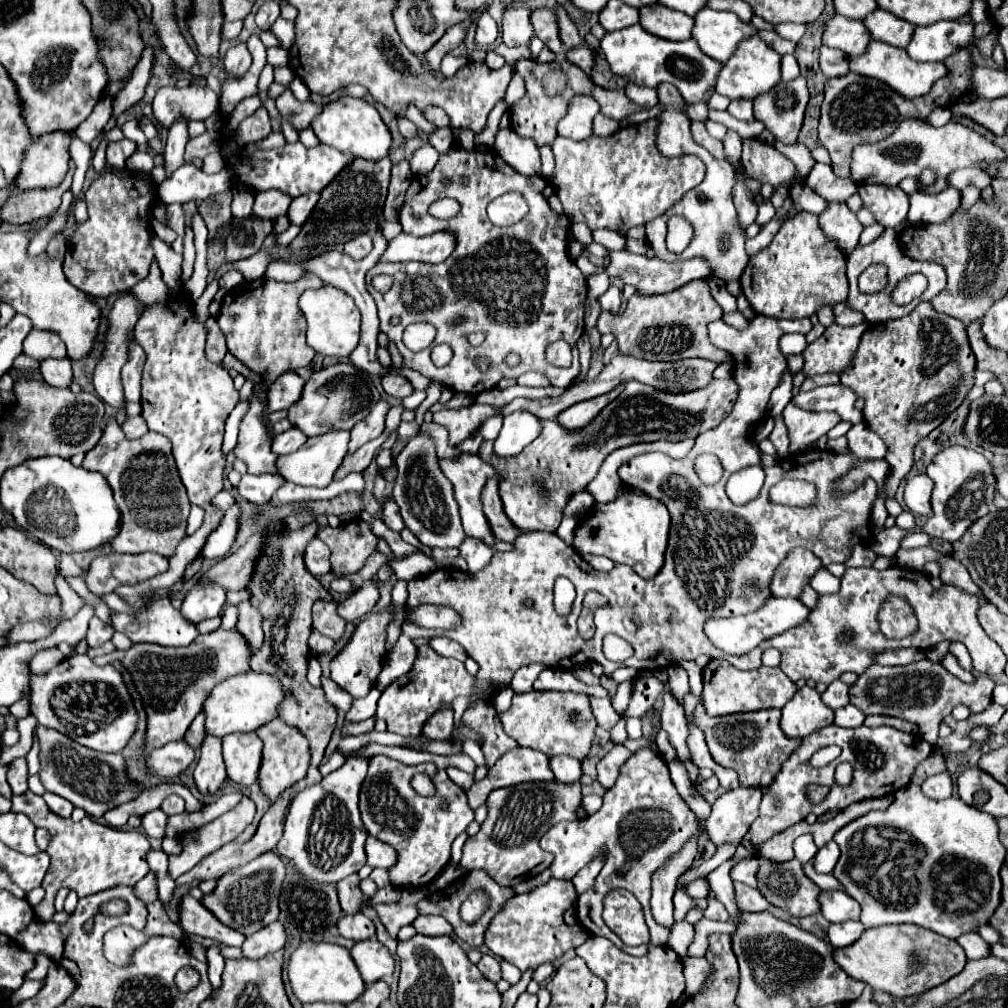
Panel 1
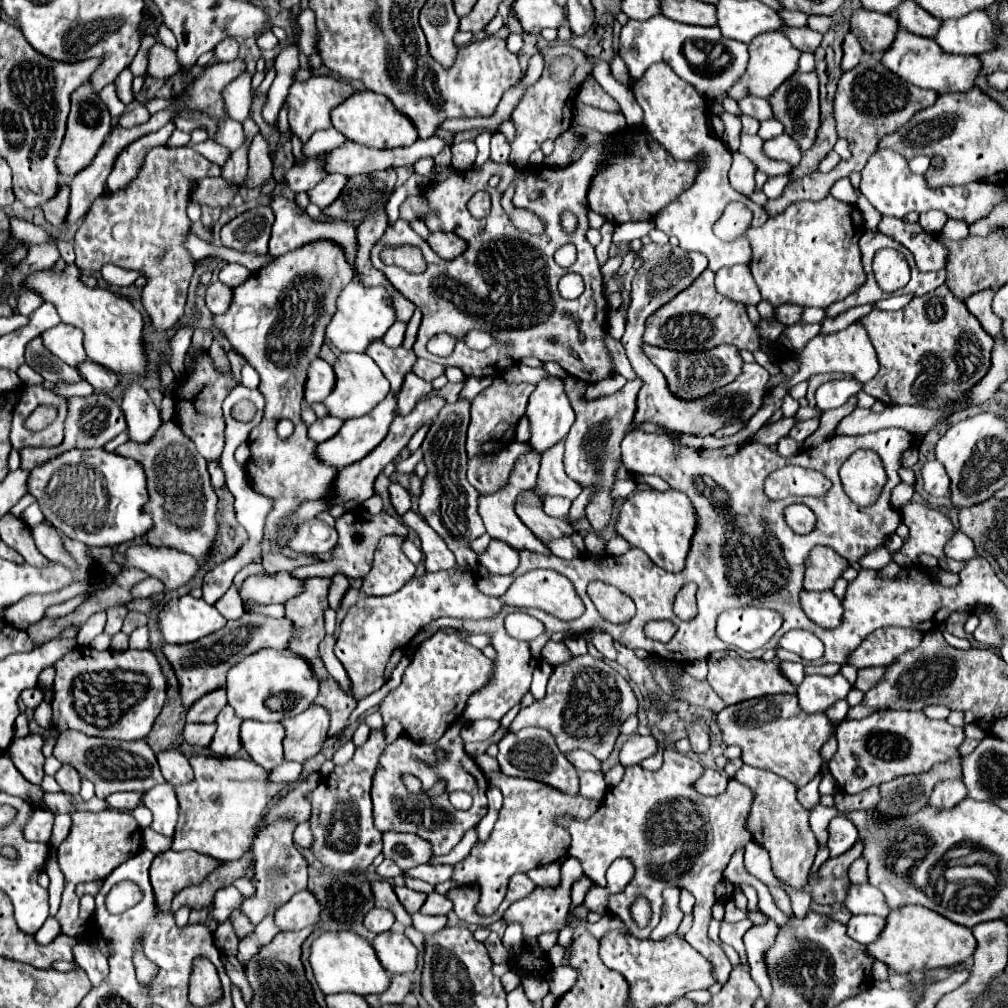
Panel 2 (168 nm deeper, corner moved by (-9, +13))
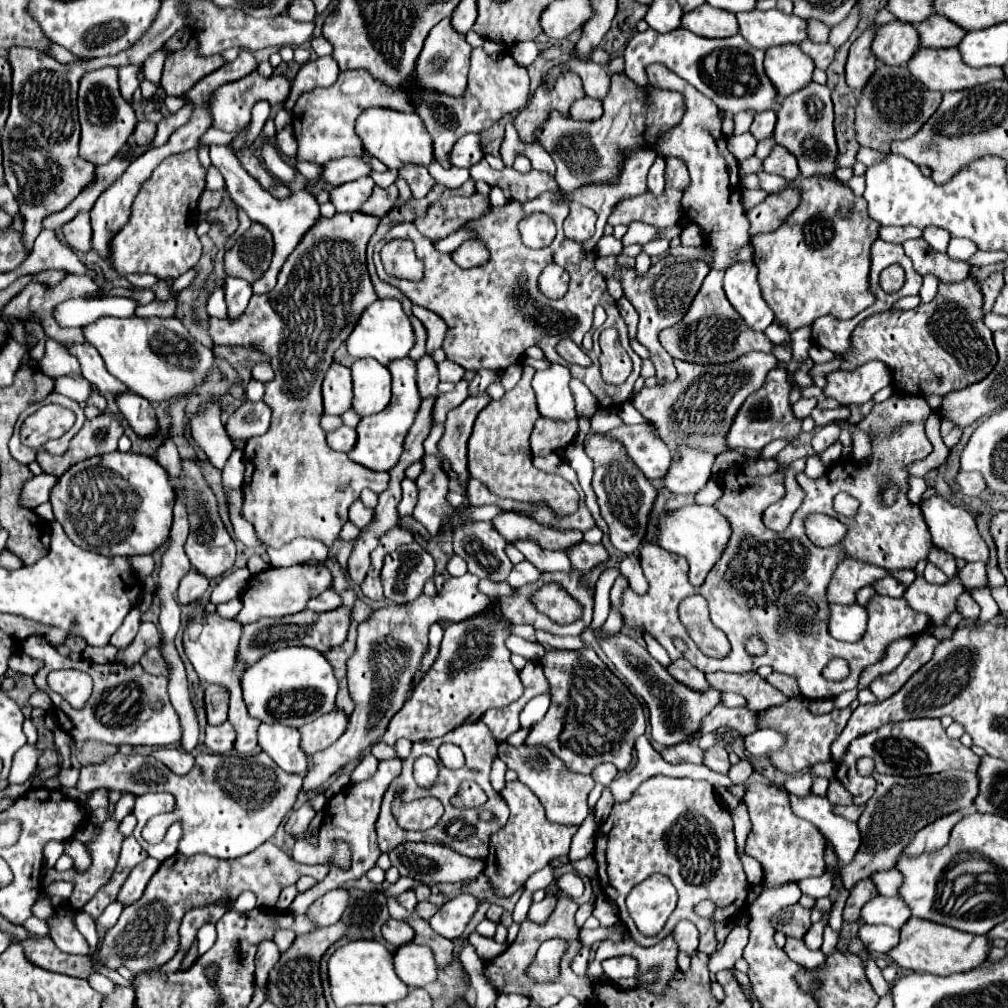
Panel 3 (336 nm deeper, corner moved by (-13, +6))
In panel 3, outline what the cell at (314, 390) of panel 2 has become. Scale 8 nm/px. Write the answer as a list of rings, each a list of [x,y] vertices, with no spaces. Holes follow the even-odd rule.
[[[332,363],[326,371],[322,383],[324,395],[324,413],[326,415],[342,415],[352,409],[352,373],[348,367],[340,363]]]

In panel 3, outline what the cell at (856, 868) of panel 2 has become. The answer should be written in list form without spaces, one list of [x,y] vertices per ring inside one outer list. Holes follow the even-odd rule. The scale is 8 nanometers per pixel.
[[[890,869],[890,871],[882,871],[882,873],[874,873],[872,875],[878,891],[882,895],[888,895],[888,897],[896,897],[900,887],[902,887],[902,875],[898,869]]]

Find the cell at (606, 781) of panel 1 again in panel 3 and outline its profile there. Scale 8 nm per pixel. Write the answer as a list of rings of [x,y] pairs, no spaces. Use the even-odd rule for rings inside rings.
[[[680,743],[660,751],[668,763],[704,763],[704,751],[696,743]]]

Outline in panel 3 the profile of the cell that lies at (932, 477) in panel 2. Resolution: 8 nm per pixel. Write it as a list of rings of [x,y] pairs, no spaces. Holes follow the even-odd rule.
[[[960,471],[956,475],[956,485],[960,487],[960,491],[964,495],[970,495],[970,497],[978,497],[980,493],[986,491],[986,481],[982,475],[976,473],[966,473],[966,471]]]

